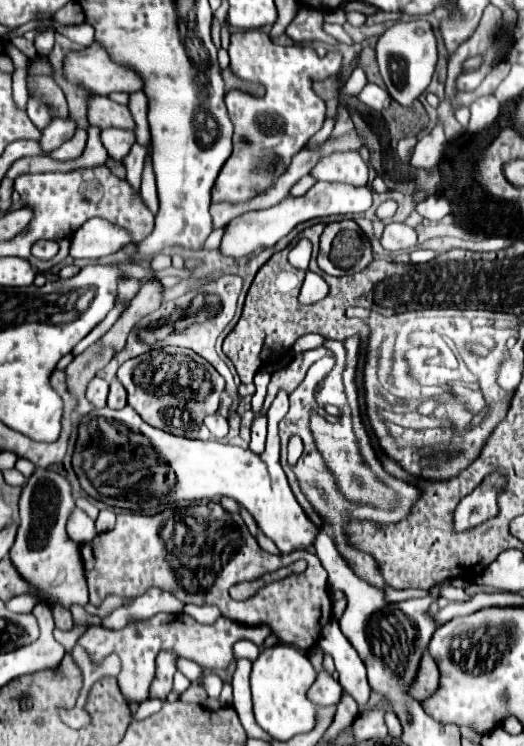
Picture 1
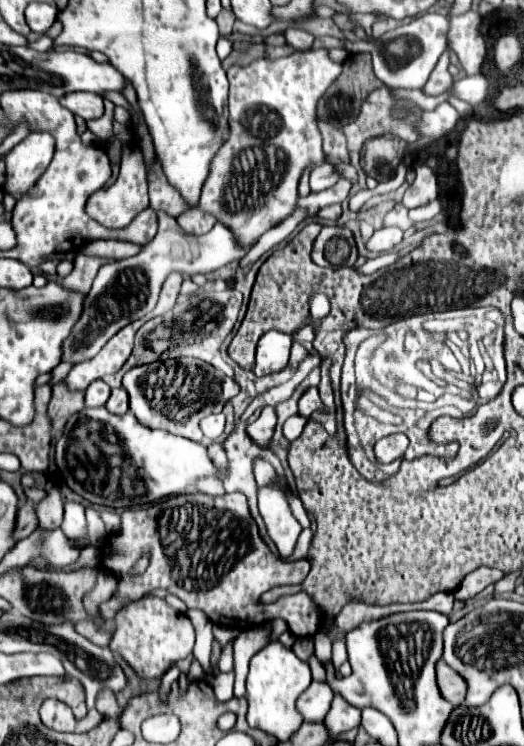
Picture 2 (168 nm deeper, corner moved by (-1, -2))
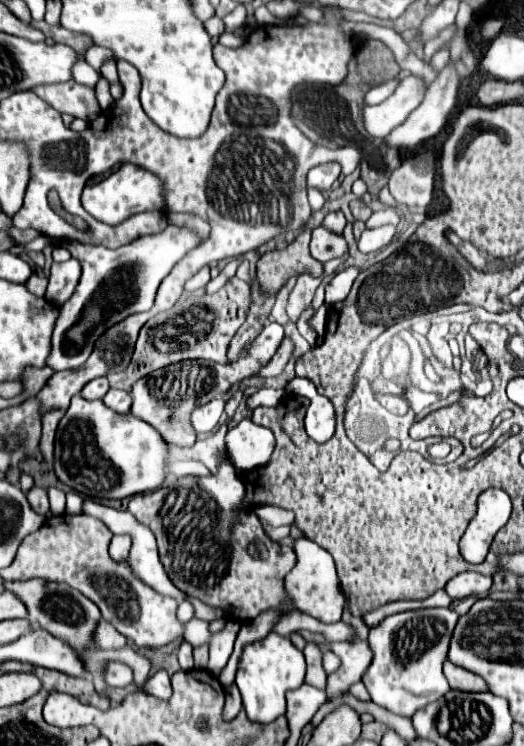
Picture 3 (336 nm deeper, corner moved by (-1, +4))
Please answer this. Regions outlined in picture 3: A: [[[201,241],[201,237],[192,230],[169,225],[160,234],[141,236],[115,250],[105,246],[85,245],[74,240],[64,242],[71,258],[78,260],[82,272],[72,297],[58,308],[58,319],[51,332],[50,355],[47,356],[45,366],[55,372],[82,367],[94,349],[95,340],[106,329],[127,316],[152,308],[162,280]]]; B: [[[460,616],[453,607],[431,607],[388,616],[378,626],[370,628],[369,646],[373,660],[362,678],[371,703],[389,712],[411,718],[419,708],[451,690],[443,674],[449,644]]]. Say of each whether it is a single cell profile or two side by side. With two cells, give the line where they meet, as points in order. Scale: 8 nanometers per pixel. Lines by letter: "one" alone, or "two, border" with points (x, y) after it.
A: one
B: one

